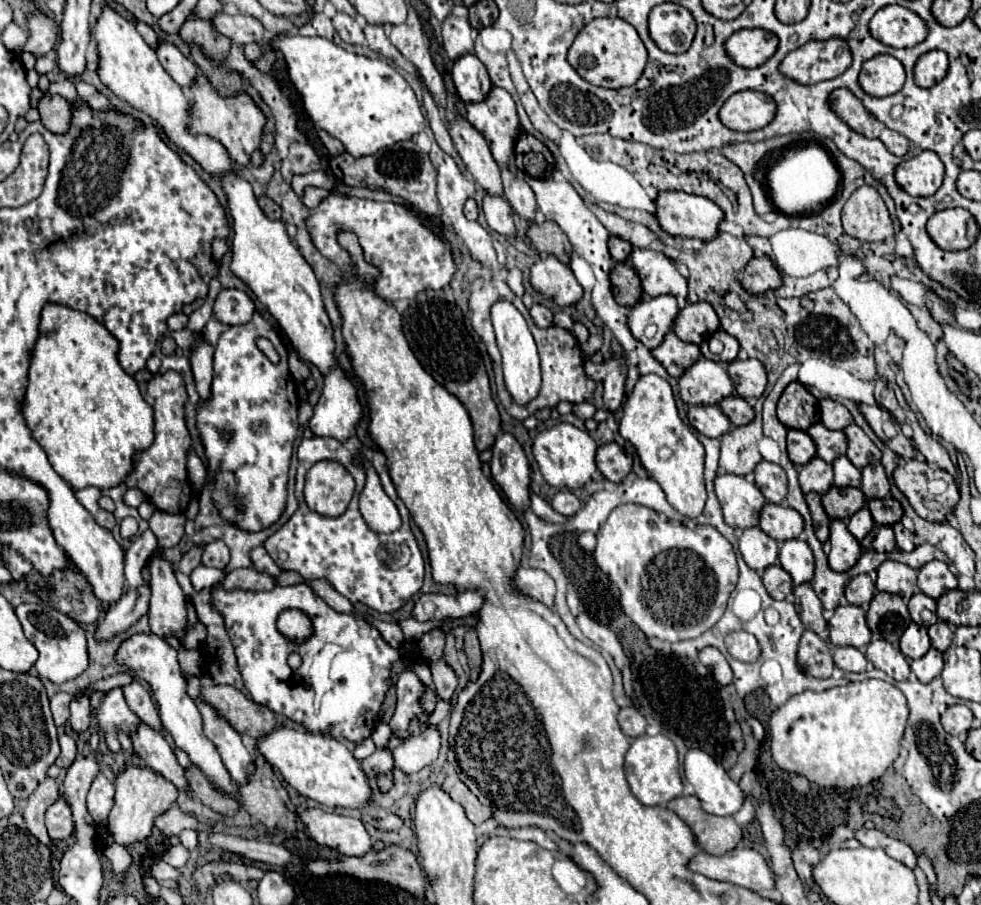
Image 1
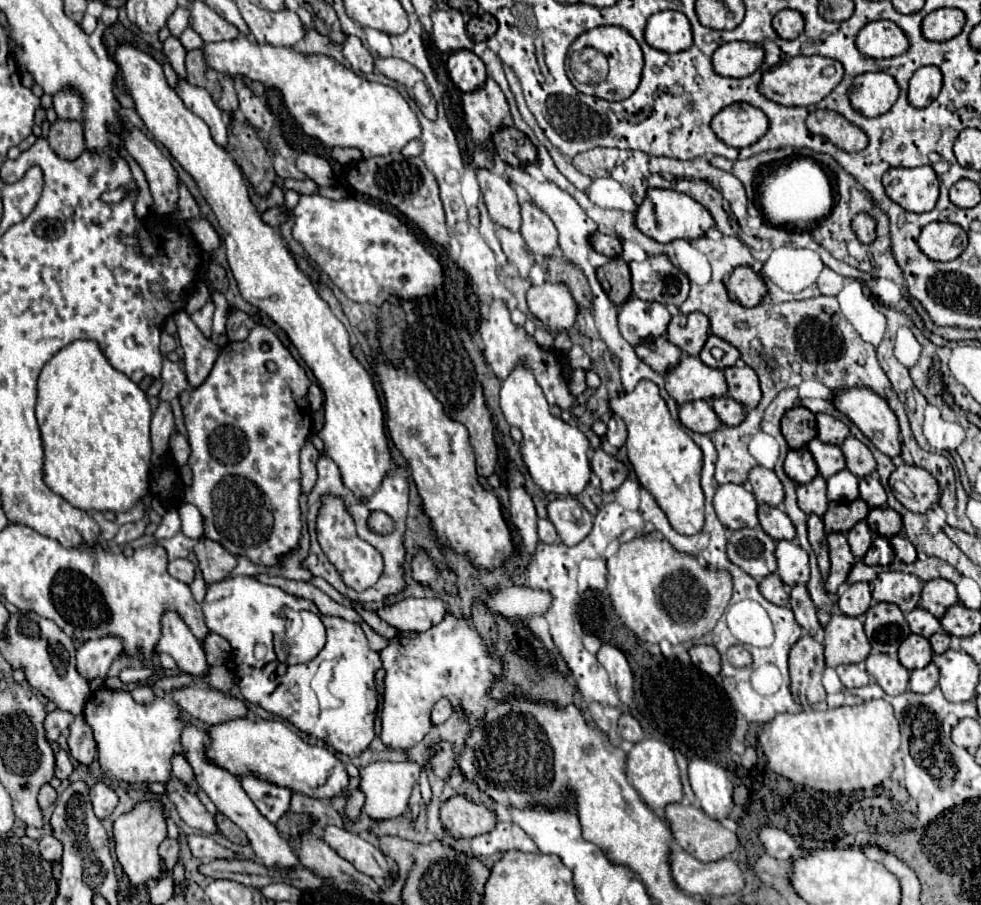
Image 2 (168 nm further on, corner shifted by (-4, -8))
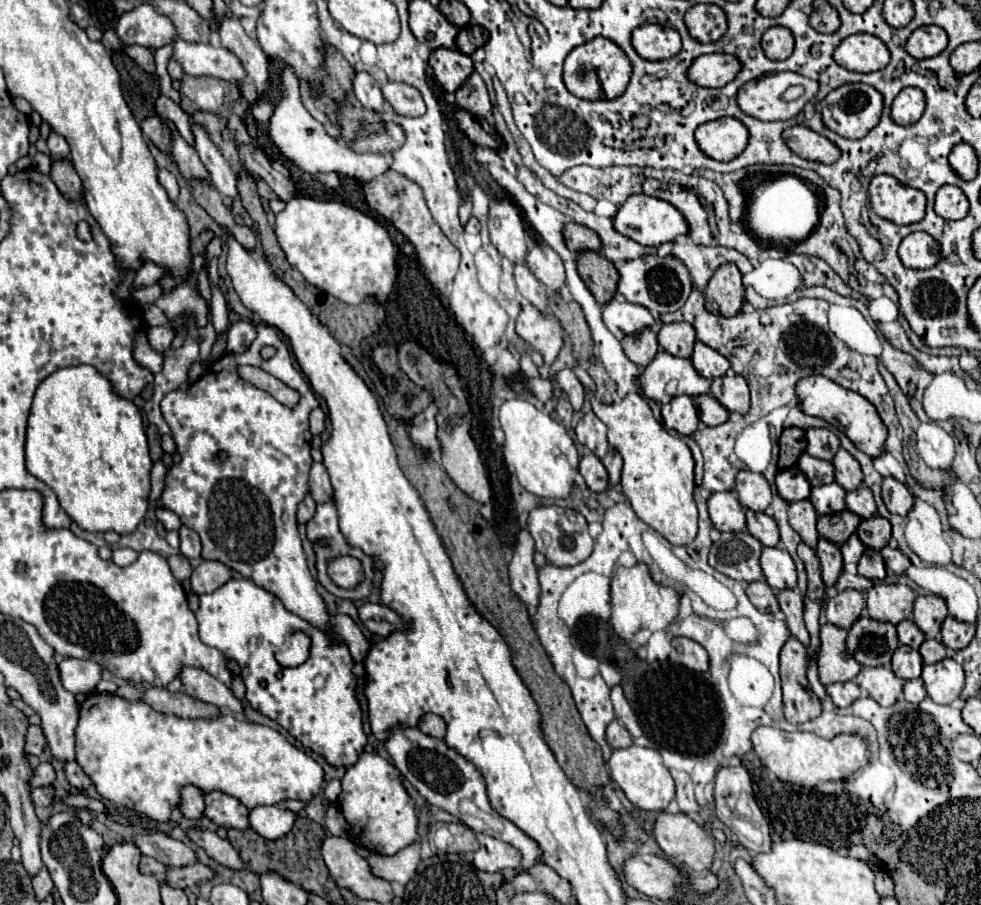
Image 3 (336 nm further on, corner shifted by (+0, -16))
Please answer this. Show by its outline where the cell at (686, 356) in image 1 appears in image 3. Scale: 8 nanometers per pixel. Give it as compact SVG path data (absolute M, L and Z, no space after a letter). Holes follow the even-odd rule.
M647 328L641 334L633 334L633 336L625 336L621 340L621 346L627 354L627 358L631 362L635 362L639 368L645 368L659 352L659 344L657 344L657 332Z

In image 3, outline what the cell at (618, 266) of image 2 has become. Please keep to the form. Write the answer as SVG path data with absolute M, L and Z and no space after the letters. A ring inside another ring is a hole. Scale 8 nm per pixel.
M581 252L579 274L601 306L613 300L619 284L619 272L613 266L613 262L609 262L605 256L597 252Z

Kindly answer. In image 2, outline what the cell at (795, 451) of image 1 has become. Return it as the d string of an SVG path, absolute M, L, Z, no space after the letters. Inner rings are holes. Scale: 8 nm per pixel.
M807 448L801 450L789 450L787 458L785 458L785 474L799 484L807 484L817 476L817 468L815 468L815 460L811 456L811 452L807 452Z

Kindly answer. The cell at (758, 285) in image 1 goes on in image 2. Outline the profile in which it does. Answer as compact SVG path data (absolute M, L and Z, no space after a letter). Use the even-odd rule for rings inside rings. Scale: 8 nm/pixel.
M737 266L725 280L725 288L729 296L731 298L735 296L737 298L735 302L743 304L745 308L757 306L767 294L767 286L763 278L757 272L753 272L753 268L749 266Z

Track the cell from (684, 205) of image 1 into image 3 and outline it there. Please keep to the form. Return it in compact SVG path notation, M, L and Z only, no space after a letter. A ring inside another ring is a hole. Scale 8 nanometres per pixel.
M647 194L629 196L627 202L615 214L613 224L615 224L615 230L621 232L623 236L627 236L643 246L653 246L653 248L657 248L663 242L673 242L677 236L689 232L689 224L685 220L685 216L673 204L647 196Z

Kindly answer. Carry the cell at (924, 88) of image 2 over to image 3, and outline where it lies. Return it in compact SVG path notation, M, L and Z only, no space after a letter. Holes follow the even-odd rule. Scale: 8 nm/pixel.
M903 88L891 106L891 118L897 124L909 126L915 124L925 112L925 94L921 88Z

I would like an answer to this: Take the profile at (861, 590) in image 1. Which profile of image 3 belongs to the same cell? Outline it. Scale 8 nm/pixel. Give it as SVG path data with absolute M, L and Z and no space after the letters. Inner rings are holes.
M843 590L837 592L833 598L829 598L825 606L827 622L849 630L851 624L861 616L861 610L865 608L865 598L857 590Z

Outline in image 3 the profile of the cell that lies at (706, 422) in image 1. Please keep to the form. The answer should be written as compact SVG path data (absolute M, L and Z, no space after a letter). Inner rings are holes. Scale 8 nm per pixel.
M675 396L675 400L671 400L669 404L663 404L661 416L663 424L667 428L677 430L679 434L691 436L699 430L699 414L693 398L689 396Z

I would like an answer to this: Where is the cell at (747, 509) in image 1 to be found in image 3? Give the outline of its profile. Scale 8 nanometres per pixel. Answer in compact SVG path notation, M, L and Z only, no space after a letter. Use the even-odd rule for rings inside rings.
M715 492L707 500L709 516L719 532L743 532L747 528L745 508L733 492Z

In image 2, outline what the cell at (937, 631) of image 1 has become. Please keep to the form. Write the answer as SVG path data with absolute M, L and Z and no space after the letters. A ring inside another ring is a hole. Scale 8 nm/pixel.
M937 632L935 636L929 638L929 642L931 642L935 654L943 654L945 650L949 650L949 634L947 632Z

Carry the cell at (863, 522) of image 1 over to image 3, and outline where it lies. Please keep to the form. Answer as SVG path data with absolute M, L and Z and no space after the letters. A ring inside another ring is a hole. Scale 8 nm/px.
M851 534L851 536L849 536L849 540L841 546L841 554L843 554L845 564L849 564L849 562L857 564L857 562L859 562L859 558L863 556L863 550L865 550L865 546L861 544L859 536L857 536L857 534Z

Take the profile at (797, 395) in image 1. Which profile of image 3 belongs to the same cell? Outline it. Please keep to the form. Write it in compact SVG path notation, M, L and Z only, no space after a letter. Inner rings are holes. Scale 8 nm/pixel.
M785 428L781 438L779 438L779 468L791 468L795 466L795 462L799 460L799 456L805 452L807 448L807 438L805 438L805 430L801 428Z

